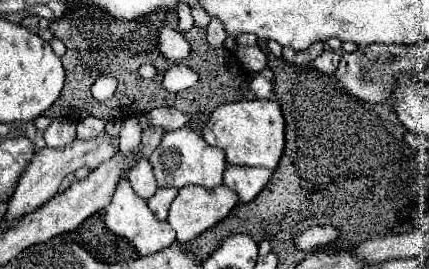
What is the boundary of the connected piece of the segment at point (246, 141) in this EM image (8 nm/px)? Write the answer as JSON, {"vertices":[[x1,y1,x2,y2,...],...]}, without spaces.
{"vertices":[[277,100,227,102,227,104,217,106,209,114,209,120,201,130,201,136,207,144,225,150,227,164,259,166,259,168,273,170,285,146,285,120,283,120]]}

